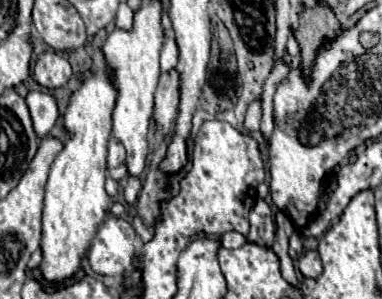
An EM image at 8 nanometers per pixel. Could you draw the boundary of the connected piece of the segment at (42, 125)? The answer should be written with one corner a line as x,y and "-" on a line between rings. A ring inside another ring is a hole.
30,91
26,97
26,105
32,115
34,131
38,137
46,137
58,119
58,107
50,93

